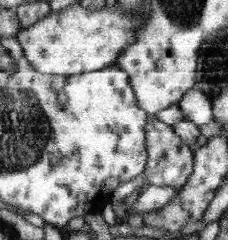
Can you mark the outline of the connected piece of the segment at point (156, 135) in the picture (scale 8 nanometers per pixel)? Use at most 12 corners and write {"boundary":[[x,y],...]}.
{"boundary":[[156,117],[145,185],[183,187],[195,151]]}

